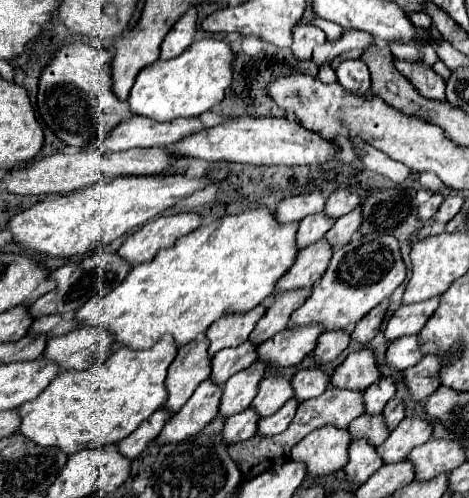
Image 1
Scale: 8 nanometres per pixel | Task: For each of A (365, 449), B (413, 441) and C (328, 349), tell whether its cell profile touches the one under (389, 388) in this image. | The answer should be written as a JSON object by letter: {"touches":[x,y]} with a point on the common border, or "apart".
{"A":"apart","B":"apart","C":"apart"}

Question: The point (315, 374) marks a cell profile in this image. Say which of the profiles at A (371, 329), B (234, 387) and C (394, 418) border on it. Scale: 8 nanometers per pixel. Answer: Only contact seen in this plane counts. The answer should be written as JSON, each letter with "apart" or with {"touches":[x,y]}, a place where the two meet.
{"A":"apart","B":"apart","C":"apart"}

